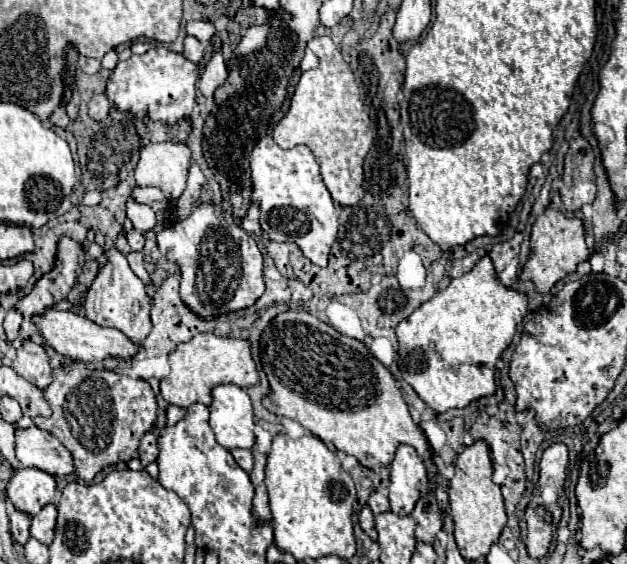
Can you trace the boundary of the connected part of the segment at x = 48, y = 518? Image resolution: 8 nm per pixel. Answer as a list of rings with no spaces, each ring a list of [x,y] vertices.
[[[47,504],[37,516],[33,516],[31,536],[43,544],[51,544],[55,536],[55,522],[57,522],[57,508],[55,504]]]

